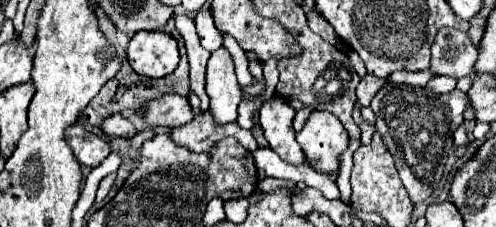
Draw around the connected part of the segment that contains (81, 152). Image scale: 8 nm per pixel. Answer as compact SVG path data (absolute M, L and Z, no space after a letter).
M70 125L66 131L66 141L74 151L74 157L86 165L86 167L96 167L100 165L108 153L110 153L110 143L104 141L100 135L94 131L84 129L82 125Z

